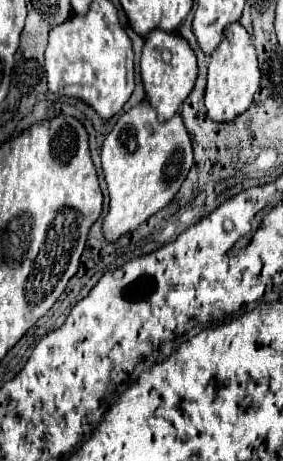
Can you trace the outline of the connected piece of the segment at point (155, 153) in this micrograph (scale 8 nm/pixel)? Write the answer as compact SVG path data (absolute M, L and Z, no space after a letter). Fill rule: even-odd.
M147 99L141 101L117 119L103 143L101 161L111 197L109 215L103 219L103 231L109 241L115 241L163 209L183 185L193 165L193 149L181 113L161 121L153 105Z

